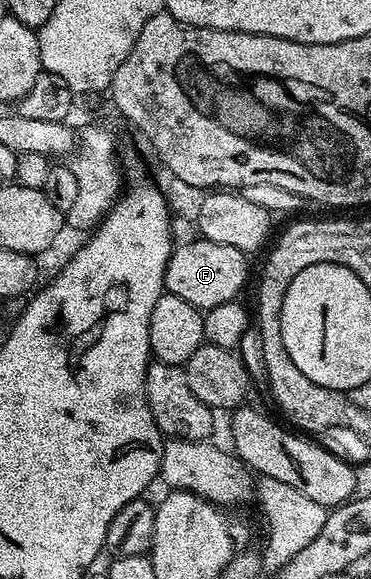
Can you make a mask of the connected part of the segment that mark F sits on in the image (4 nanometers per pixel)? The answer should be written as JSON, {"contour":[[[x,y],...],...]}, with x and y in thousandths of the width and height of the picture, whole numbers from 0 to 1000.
{"contour":[[[528,413],[496,423],[474,421],[445,461],[439,497],[477,509],[477,516],[520,523],[526,534],[555,537],[647,511],[644,504],[666,485],[666,451],[668,439],[652,437],[639,427],[606,427],[606,420]]]}

